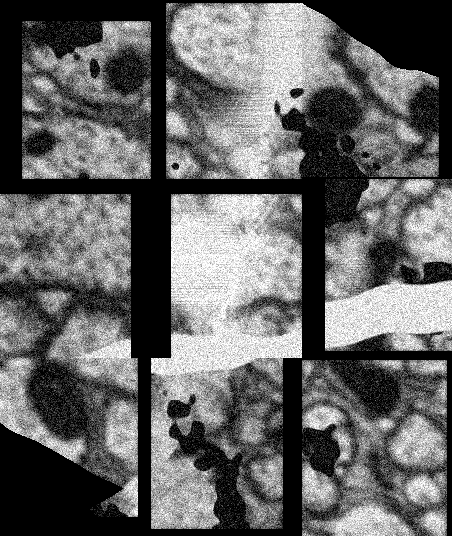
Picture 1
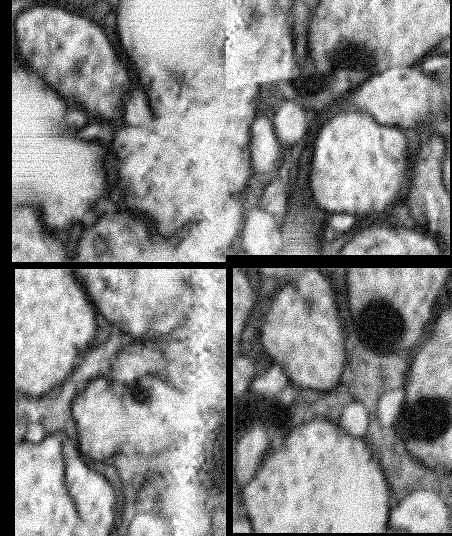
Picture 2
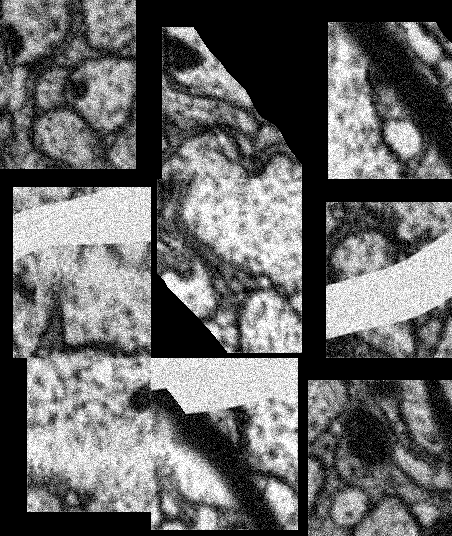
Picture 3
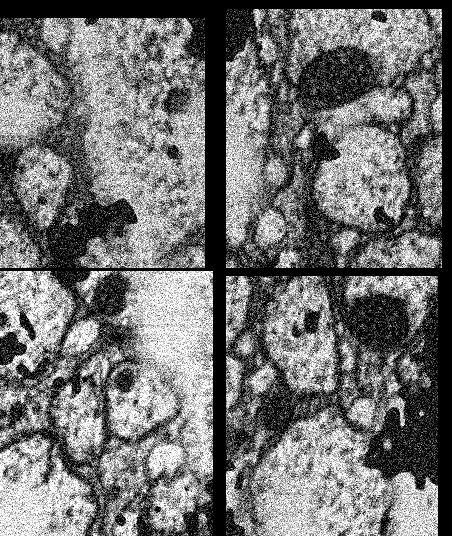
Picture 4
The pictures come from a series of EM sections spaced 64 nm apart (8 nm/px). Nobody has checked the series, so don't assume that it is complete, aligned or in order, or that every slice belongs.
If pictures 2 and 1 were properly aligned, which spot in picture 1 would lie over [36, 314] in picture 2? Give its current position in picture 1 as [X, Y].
[162, 508]

